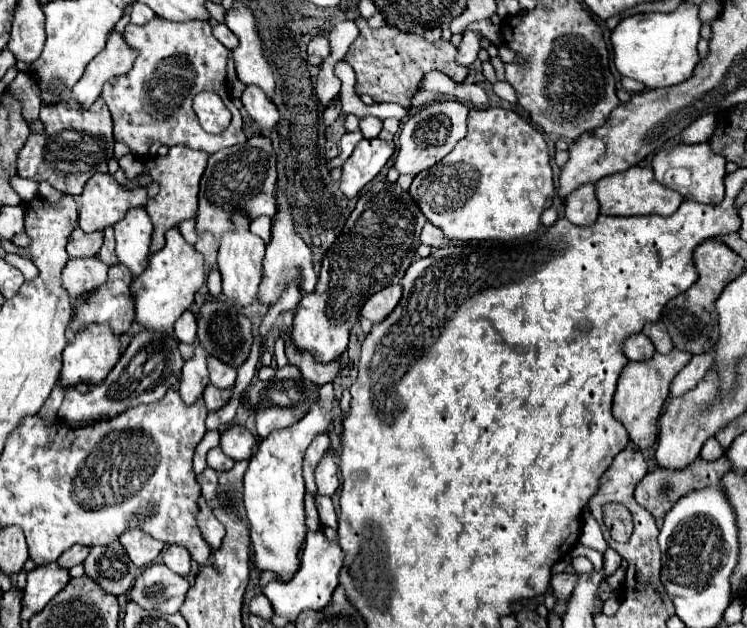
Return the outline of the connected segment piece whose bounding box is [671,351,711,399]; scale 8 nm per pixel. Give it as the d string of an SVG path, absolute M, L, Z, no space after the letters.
M711 351L709 353L701 353L701 355L695 355L687 365L685 369L673 379L671 383L671 397L681 397L685 395L689 389L693 389L699 379L705 377L707 369L711 367Z

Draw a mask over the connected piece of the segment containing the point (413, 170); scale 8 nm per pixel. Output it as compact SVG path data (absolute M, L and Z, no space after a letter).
M445 99L445 101L435 101L435 103L419 109L411 119L407 119L401 127L399 153L397 153L397 159L393 165L399 171L399 175L415 177L423 169L439 163L457 145L457 141L461 141L465 137L467 113L469 113L469 109L463 103Z

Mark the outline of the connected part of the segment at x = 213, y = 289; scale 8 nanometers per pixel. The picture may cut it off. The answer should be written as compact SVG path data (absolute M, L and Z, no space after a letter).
M213 269L209 273L209 277L207 277L207 288L212 297L217 297L222 292L222 278L218 269Z

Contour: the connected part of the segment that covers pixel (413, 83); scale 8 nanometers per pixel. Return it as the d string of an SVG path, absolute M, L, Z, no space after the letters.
M363 17L355 19L359 27L359 37L351 43L347 55L341 59L349 63L357 75L357 91L367 93L375 99L403 99L403 101L375 101L375 103L399 103L405 109L413 109L413 95L419 91L425 75L429 71L441 71L455 81L465 81L469 75L469 67L459 65L455 61L455 47L441 39L437 43L429 43L423 37L403 35L401 31L391 31L391 27L369 29Z

